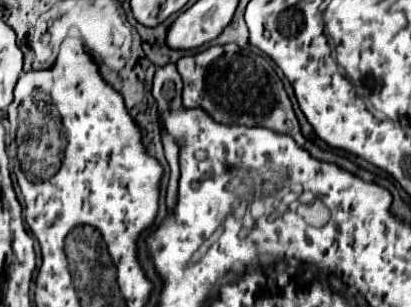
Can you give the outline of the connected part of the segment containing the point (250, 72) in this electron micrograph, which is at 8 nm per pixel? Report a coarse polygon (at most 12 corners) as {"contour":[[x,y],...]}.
{"contour":[[236,43],[176,65],[184,107],[220,123],[288,133],[344,163],[300,133],[268,57]]}

